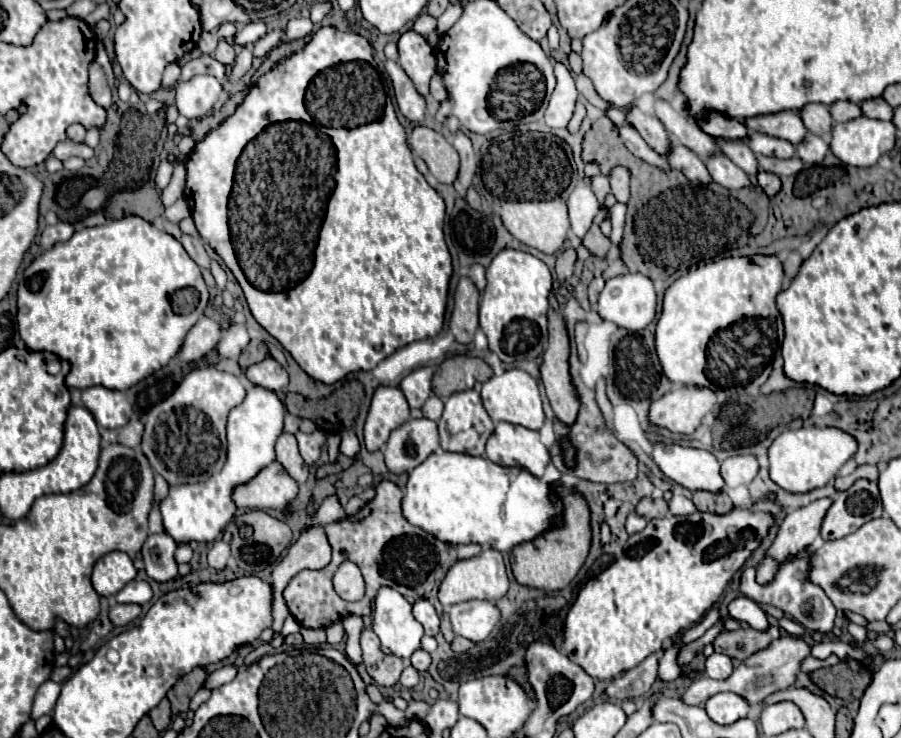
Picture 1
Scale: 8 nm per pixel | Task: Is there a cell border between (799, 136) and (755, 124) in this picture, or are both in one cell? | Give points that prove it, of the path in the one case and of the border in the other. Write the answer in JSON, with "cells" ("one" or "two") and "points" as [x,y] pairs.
{"cells":"one","points":[[777,132]]}

